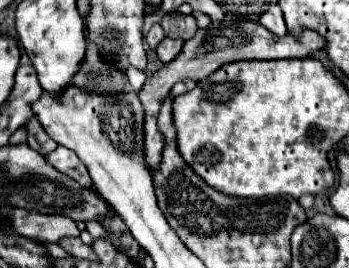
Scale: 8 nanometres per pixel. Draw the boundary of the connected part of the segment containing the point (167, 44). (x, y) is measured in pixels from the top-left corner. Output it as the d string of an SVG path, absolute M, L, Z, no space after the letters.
M164 38L160 44L158 44L158 48L156 48L156 54L158 54L158 58L162 60L162 62L170 62L170 60L174 60L178 54L180 54L180 50L182 50L182 40L172 40L172 38Z

